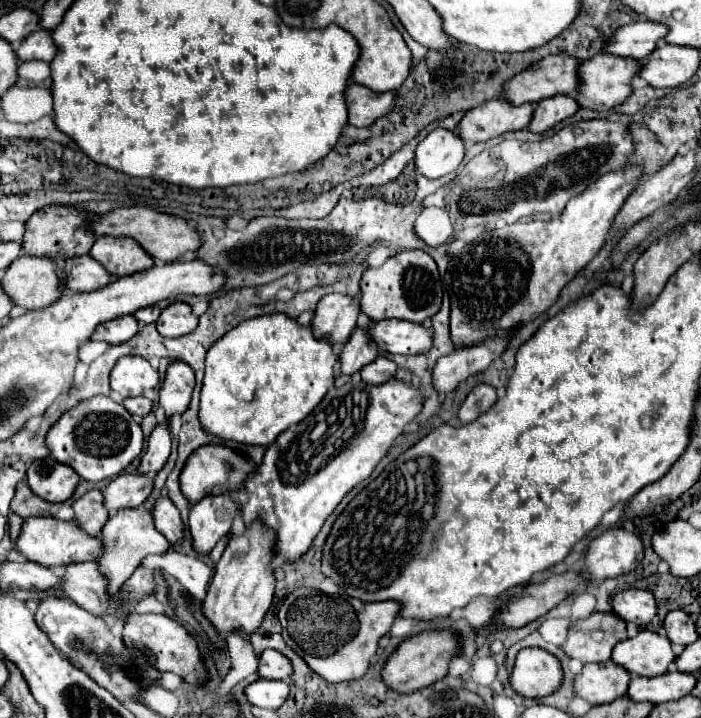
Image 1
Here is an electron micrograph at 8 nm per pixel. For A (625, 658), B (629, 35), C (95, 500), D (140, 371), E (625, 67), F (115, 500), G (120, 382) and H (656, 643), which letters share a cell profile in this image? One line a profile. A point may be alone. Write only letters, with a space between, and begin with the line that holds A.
A H
B
C
D G
E
F

